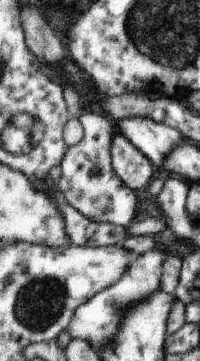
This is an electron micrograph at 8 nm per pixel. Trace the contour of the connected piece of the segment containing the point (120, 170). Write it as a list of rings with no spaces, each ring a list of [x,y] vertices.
[[[120,133],[112,134],[111,166],[128,187],[132,190],[144,188],[154,174],[152,165],[127,138]]]

